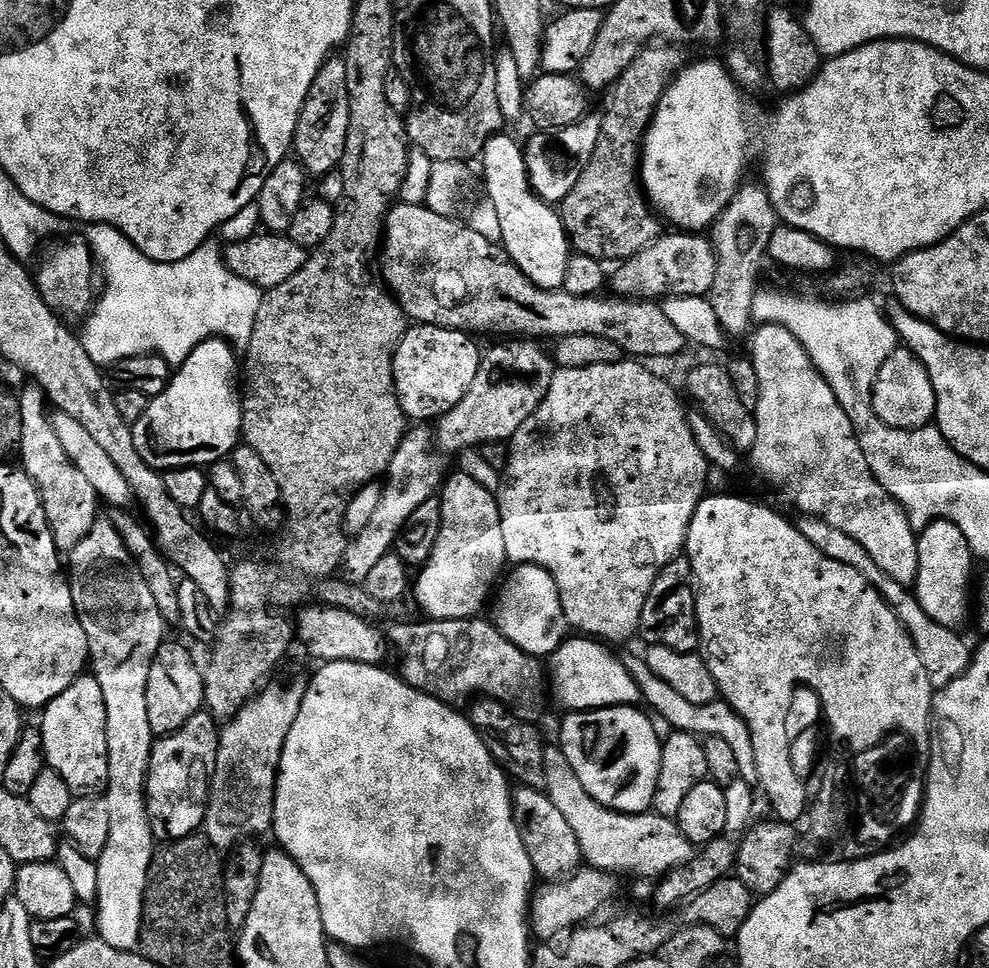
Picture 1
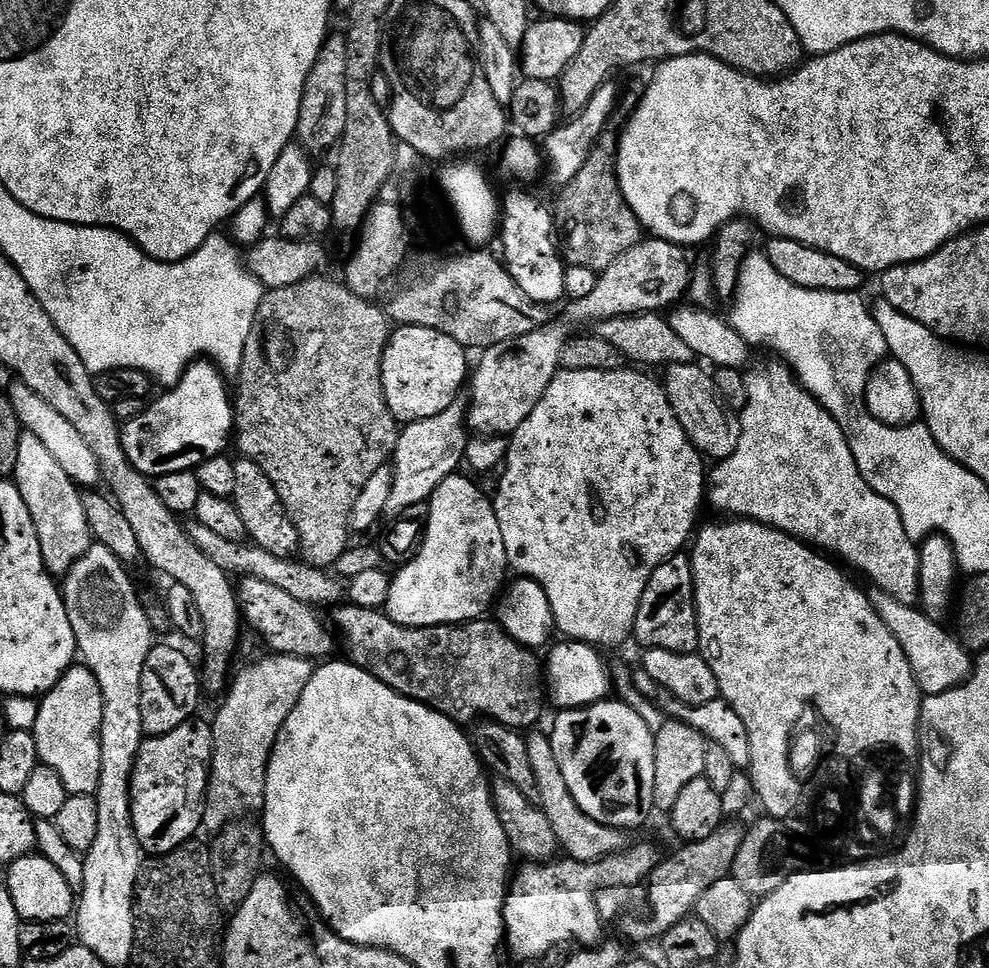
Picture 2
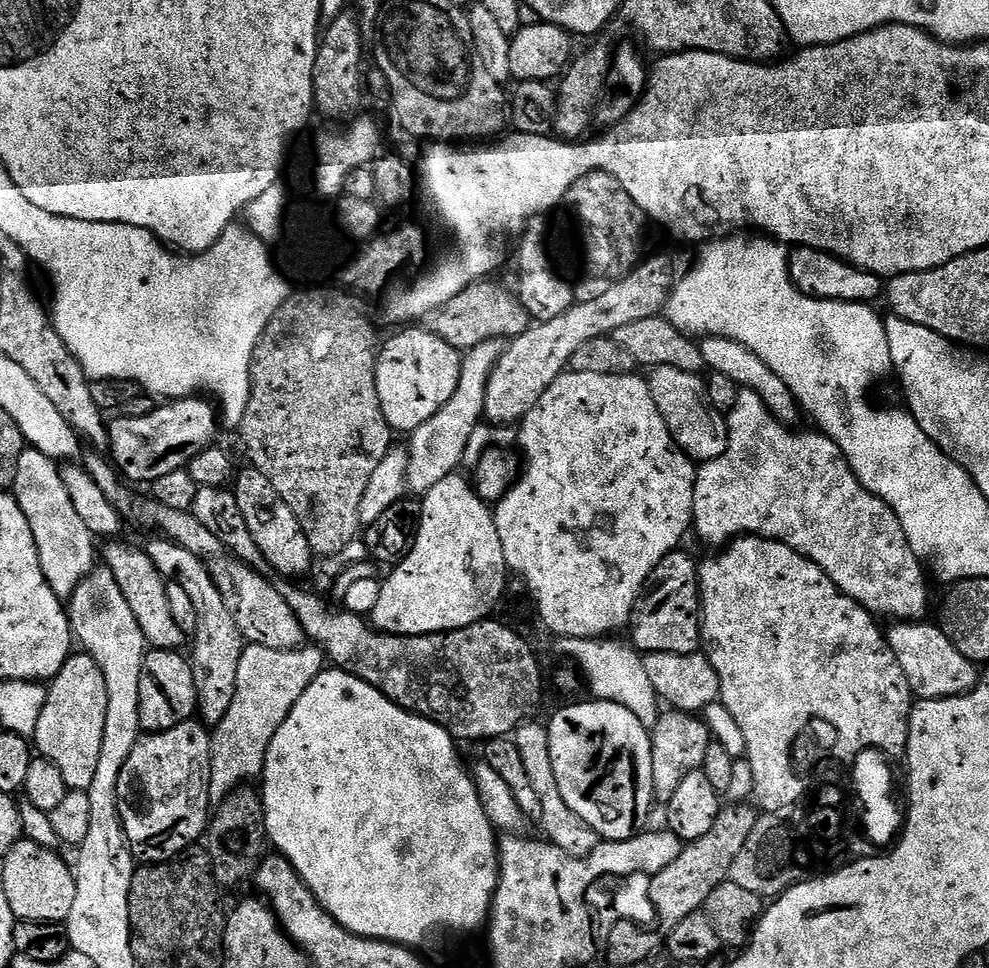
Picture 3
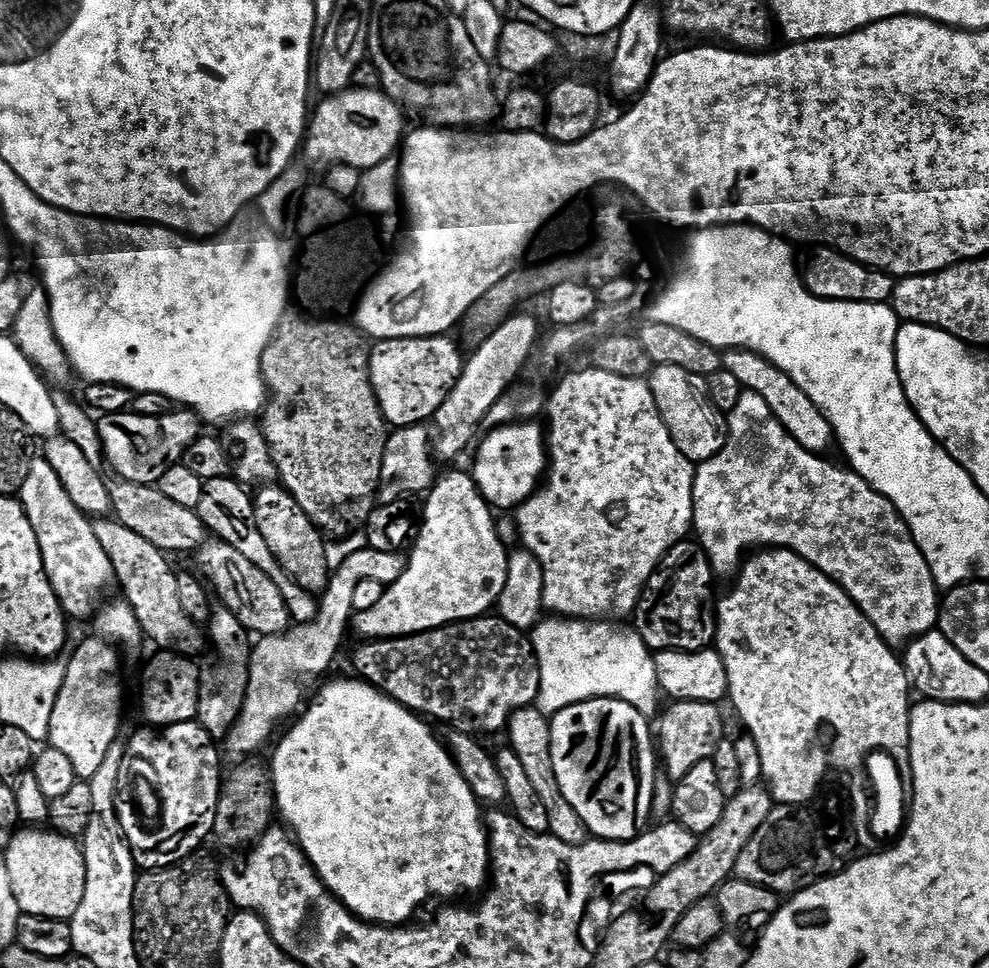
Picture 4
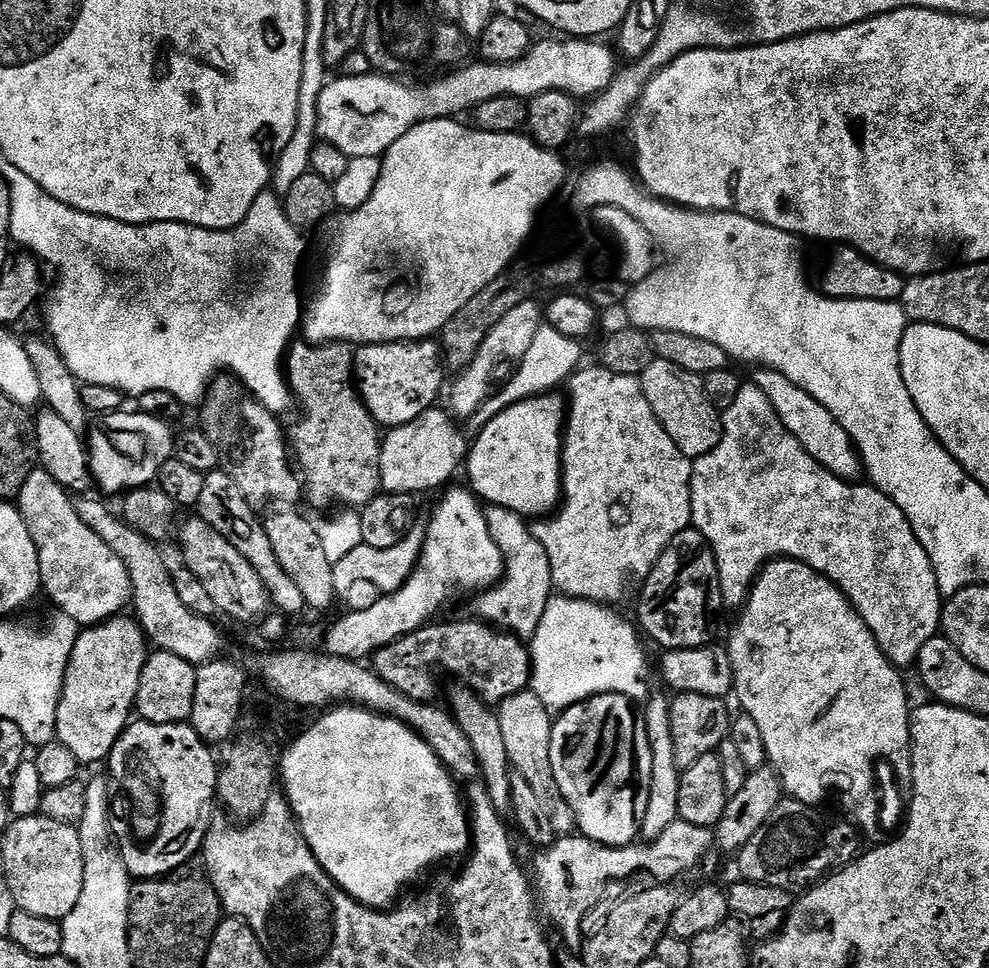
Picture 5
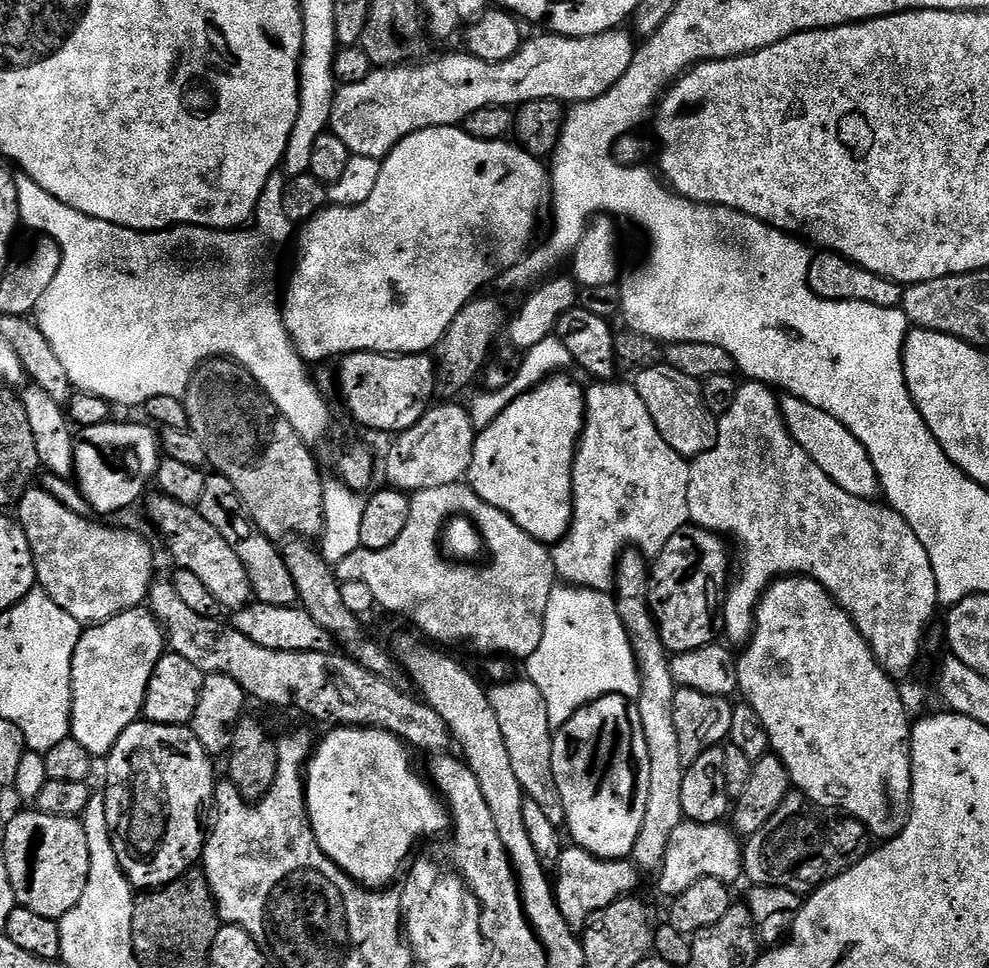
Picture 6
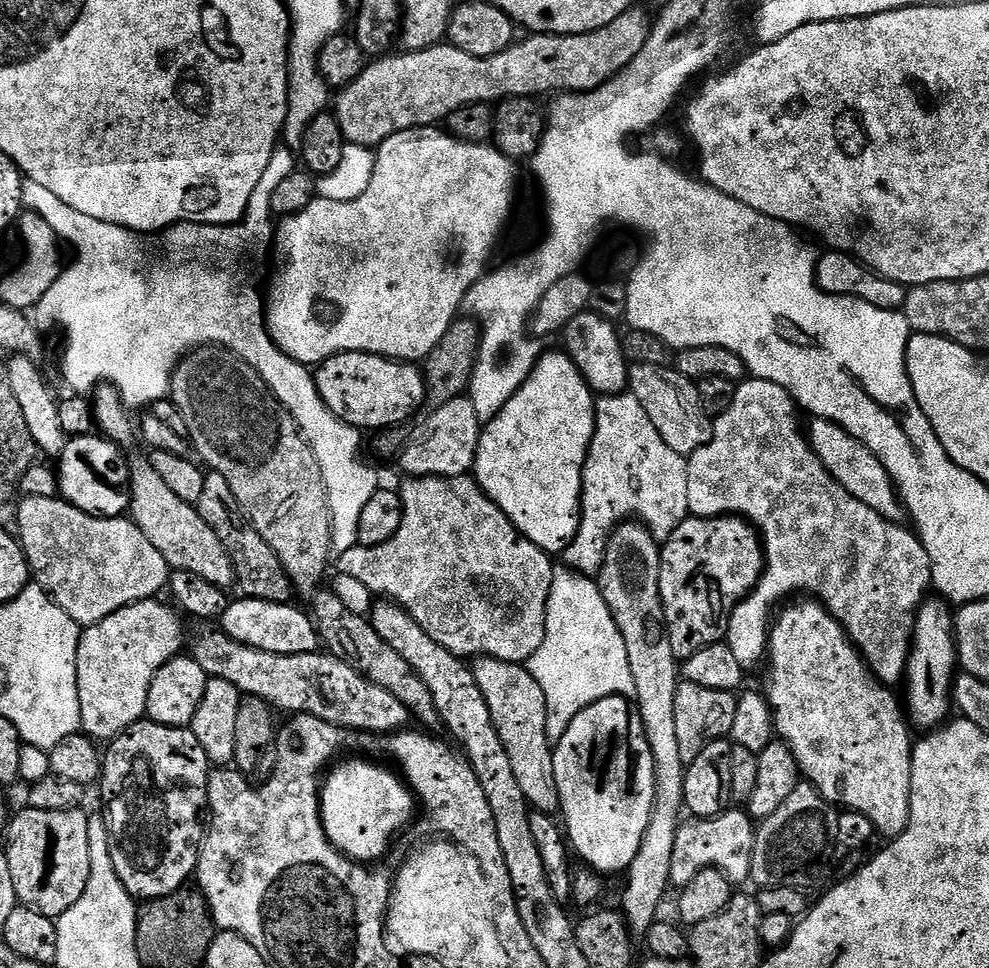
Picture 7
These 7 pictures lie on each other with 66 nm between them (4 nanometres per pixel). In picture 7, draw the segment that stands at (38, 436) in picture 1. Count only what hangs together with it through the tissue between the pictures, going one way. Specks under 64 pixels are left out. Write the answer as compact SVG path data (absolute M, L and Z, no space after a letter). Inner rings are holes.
M24 496L21 501L20 509L16 512L15 531L24 549L24 556L28 559L31 579L41 584L54 603L62 606L62 610L66 610L66 614L70 614L77 624L87 626L102 622L102 618L137 604L139 600L159 597L159 592L169 587L170 569L166 558L162 558L154 542L142 534L140 527L131 518L91 516L63 498Z

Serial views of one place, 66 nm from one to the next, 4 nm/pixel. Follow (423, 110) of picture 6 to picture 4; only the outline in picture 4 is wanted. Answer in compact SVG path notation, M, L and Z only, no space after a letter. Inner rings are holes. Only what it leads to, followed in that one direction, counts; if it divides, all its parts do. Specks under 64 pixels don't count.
M355 86L342 92L325 95L323 99L324 101L317 108L315 105L308 121L302 145L303 155L308 155L314 163L322 164L321 166L345 164L359 170L367 170L393 159L392 151L395 148L397 151L401 147L402 137L406 132L406 127L404 128L406 112L401 105L388 97L380 88L364 89Z

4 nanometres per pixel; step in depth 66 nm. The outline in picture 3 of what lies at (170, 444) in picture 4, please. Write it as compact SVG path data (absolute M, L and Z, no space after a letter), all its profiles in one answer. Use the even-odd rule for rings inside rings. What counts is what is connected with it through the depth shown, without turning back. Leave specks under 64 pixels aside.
M176 398L165 403L168 404L165 408L164 405L156 407L148 416L129 416L111 421L110 449L116 455L114 460L119 471L129 481L151 482L162 478L162 474L170 474L179 468L187 469L197 454L217 443L217 409L212 409L200 399L204 398Z

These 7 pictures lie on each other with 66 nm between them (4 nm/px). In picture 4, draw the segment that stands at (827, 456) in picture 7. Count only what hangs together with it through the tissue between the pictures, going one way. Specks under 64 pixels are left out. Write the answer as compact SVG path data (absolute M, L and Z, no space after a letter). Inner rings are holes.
M730 348L723 353L722 368L723 371L734 374L734 378L738 378L743 388L758 394L758 398L762 398L766 406L770 406L774 418L782 422L782 426L790 434L790 438L798 442L798 446L817 454L827 453L826 450L831 444L833 447L834 437L830 422L821 414L818 406L814 406L814 402L806 398L804 391L785 372L778 370L778 366L774 366L757 352L745 352L743 348Z

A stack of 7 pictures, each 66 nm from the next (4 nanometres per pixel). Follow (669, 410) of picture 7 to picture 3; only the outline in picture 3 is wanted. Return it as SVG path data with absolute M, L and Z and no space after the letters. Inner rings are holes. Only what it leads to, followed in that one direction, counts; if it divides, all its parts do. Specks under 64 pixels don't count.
M658 366L652 368L650 374L652 393L656 395L676 443L700 462L713 460L724 453L728 449L728 422L725 413L714 406L705 377L674 366Z

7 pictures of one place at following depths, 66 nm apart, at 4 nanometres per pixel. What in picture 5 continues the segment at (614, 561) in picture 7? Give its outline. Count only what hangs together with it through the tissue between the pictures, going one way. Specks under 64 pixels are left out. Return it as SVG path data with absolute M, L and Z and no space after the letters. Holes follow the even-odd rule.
M653 691L642 708L646 738L650 742L650 798L646 802L646 814L642 814L639 839L651 842L660 837L670 824L680 819L678 814L678 786L682 770L678 758L674 758L674 733L670 730L670 700L666 695Z

